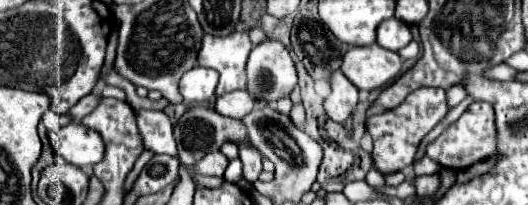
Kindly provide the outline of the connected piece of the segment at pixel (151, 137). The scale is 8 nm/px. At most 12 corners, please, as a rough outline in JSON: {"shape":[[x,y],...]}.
{"shape":[[135,109],[143,147],[177,155],[165,111]]}

